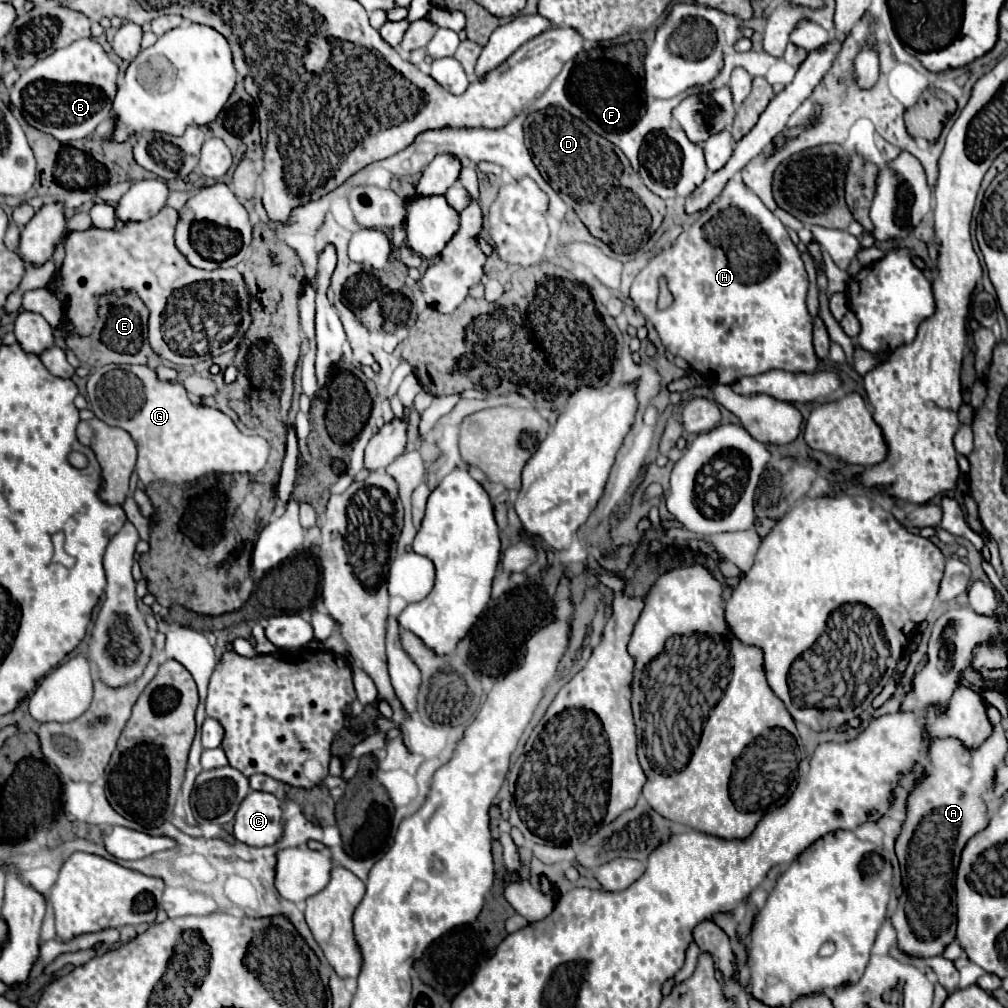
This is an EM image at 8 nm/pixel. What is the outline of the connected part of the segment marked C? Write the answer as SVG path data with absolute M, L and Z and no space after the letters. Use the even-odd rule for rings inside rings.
M251 791L235 815L235 839L245 845L271 845L281 837L281 801L265 791Z

